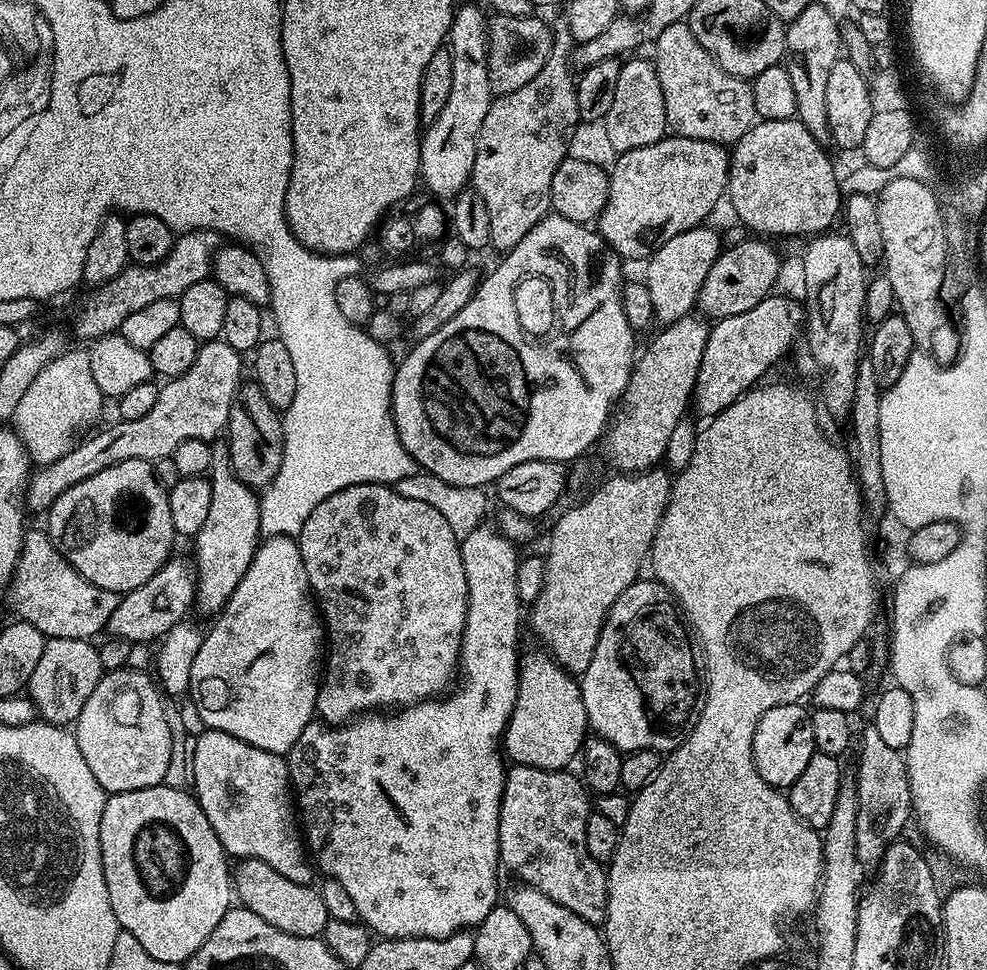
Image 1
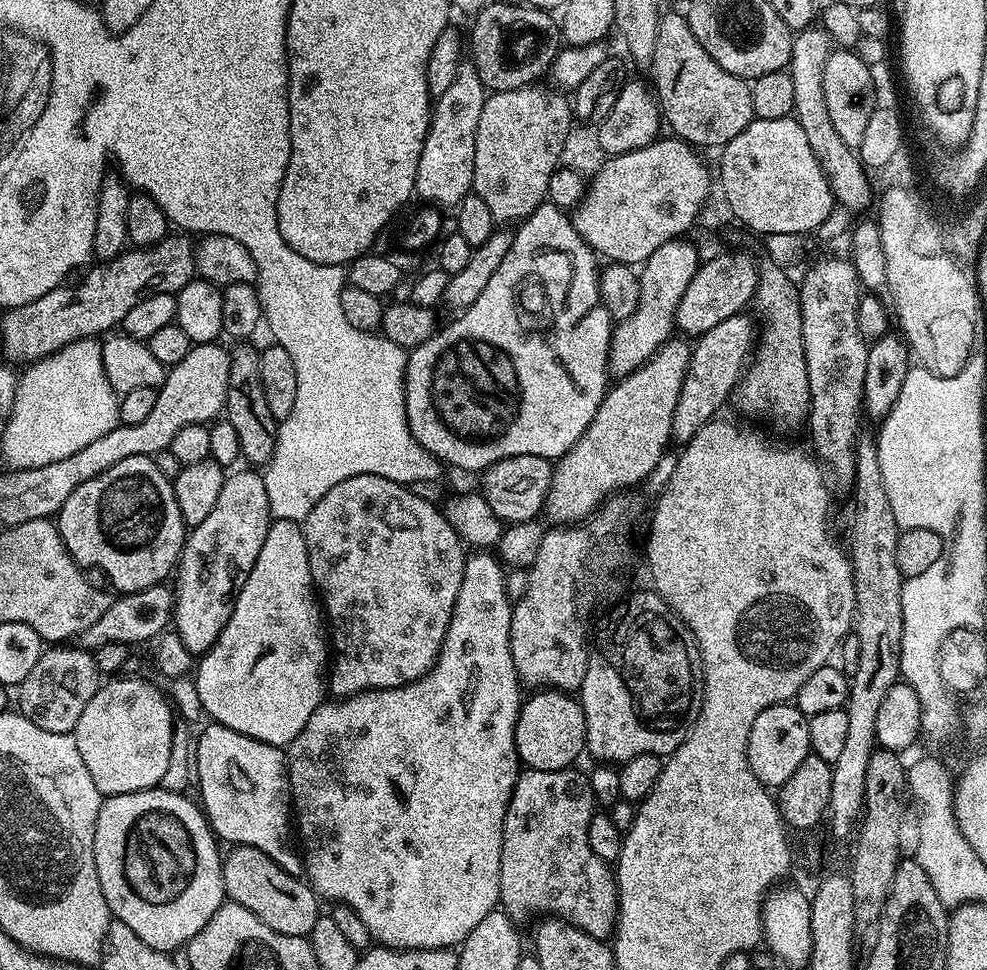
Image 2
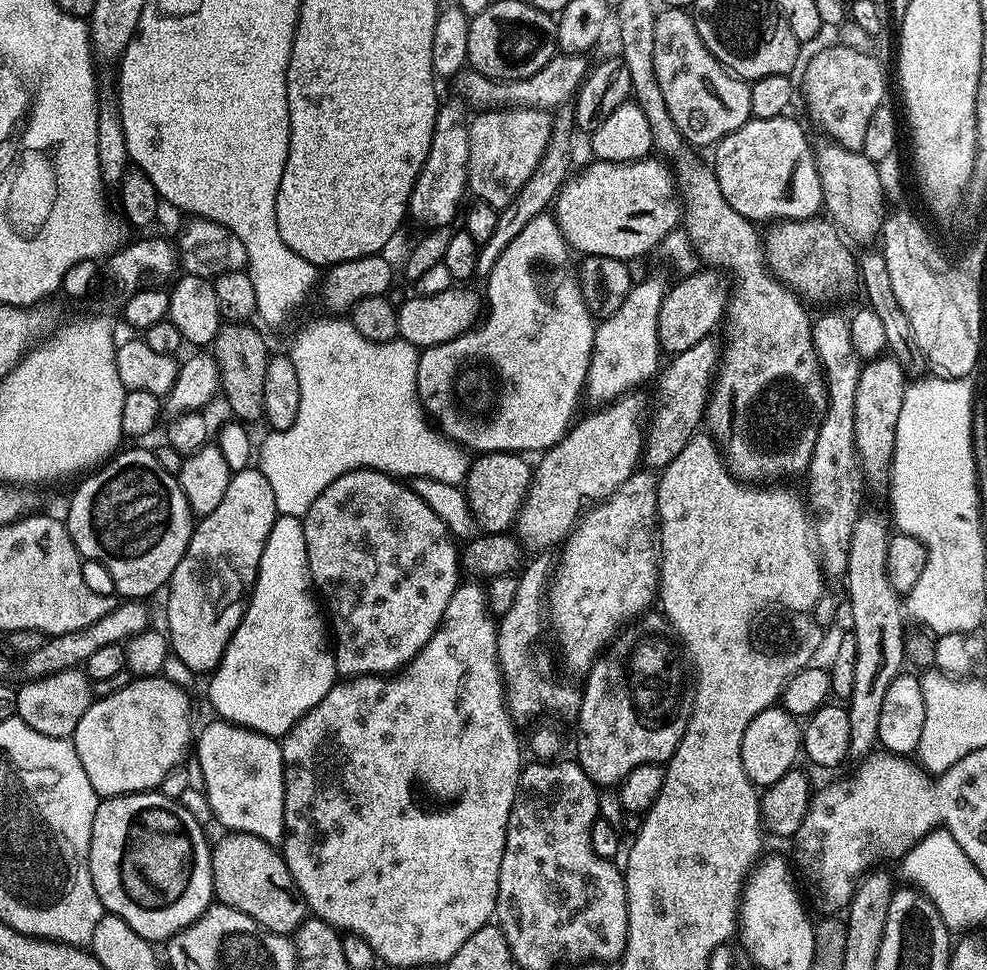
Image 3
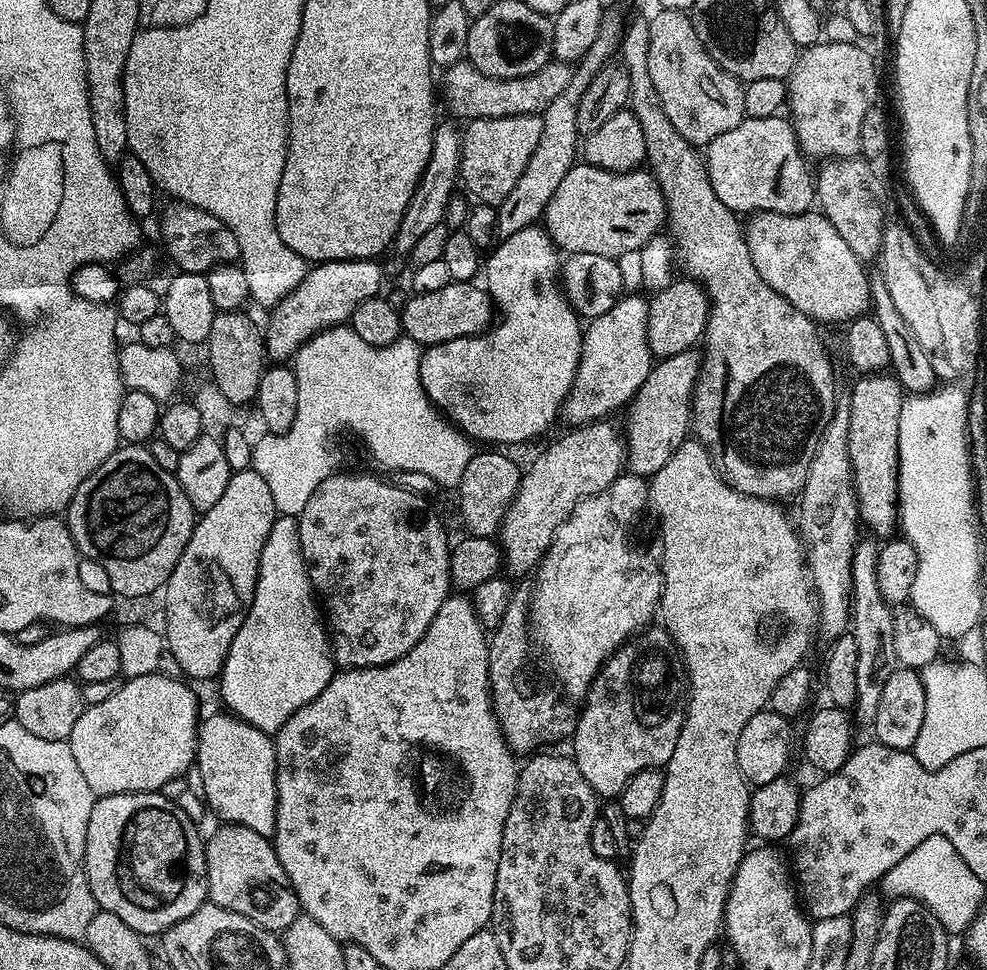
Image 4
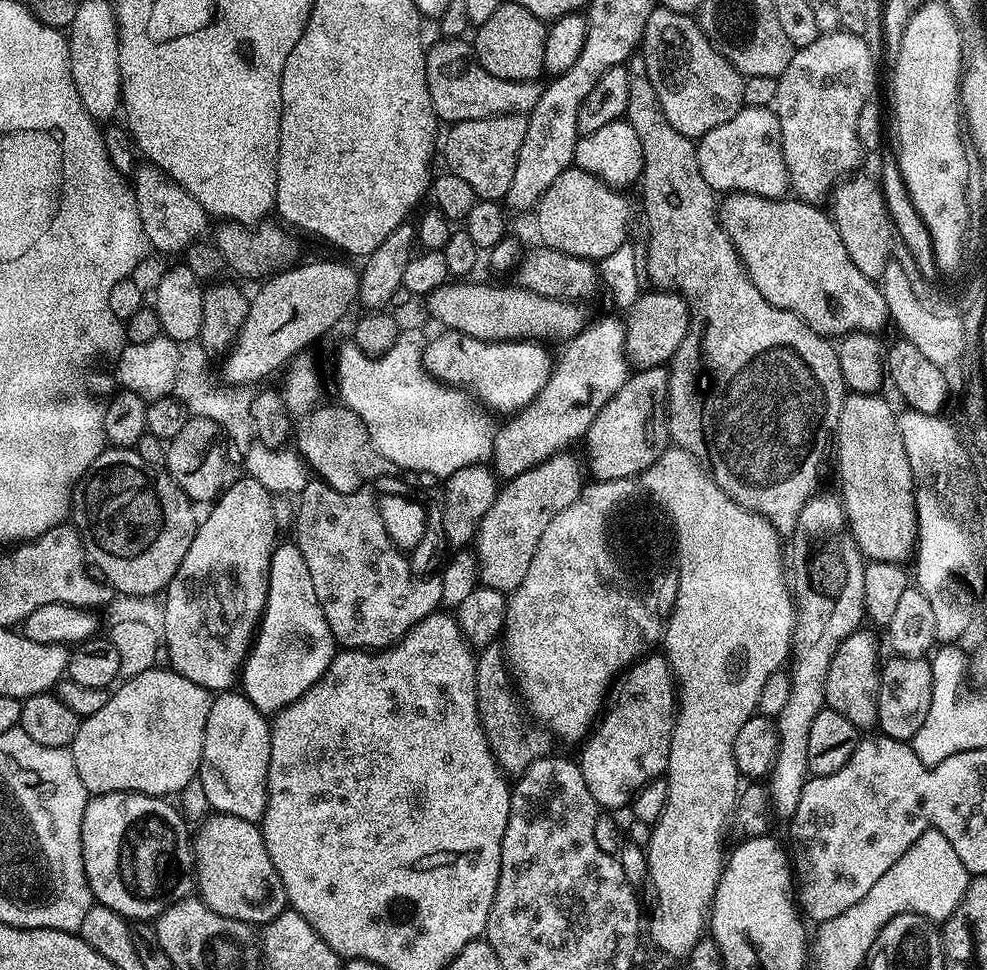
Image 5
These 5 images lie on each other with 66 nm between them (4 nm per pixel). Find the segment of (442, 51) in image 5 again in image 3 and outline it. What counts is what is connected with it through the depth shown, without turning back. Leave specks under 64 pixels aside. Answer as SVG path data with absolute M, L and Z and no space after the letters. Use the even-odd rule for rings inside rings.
M560 52L554 58L550 58L550 62L546 62L546 66L538 70L538 74L530 78L491 80L477 72L465 70L455 77L454 84L460 87L459 95L476 110L495 110L507 106L556 110L559 104L564 104L567 100L569 103L580 91L580 83L587 78L590 71L588 59L589 57L584 54Z

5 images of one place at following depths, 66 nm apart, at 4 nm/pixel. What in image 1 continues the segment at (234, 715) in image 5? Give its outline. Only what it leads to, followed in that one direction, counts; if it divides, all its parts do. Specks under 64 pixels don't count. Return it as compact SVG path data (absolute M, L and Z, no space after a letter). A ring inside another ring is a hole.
M201 731L194 751L191 787L229 857L261 860L290 882L313 883L314 864L298 827L288 761L283 755L250 746L225 732Z

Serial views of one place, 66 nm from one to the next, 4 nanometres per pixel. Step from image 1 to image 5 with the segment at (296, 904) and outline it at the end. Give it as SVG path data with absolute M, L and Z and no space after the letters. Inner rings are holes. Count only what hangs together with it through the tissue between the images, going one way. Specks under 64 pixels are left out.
M212 814L198 829L200 833L194 836L198 896L210 910L253 926L269 924L285 912L289 907L286 886L282 886L278 870L274 870L274 862L266 854L259 823Z

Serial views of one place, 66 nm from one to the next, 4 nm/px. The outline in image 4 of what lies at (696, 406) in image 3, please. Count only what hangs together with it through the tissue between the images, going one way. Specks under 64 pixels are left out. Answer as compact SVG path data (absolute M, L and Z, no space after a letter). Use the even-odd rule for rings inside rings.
M687 348L682 354L665 356L653 367L652 373L642 382L642 386L637 390L634 399L631 401L628 412L628 436L626 432L626 464L631 475L650 478L678 450L678 446L683 444L690 436L690 425L692 423L692 389L695 385L697 375L702 363L702 356L696 348Z

